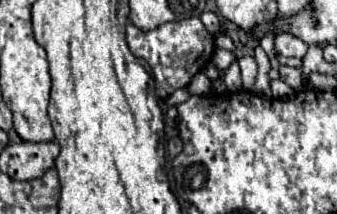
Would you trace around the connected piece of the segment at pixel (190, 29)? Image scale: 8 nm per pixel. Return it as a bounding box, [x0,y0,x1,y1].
[127,18,215,100]

